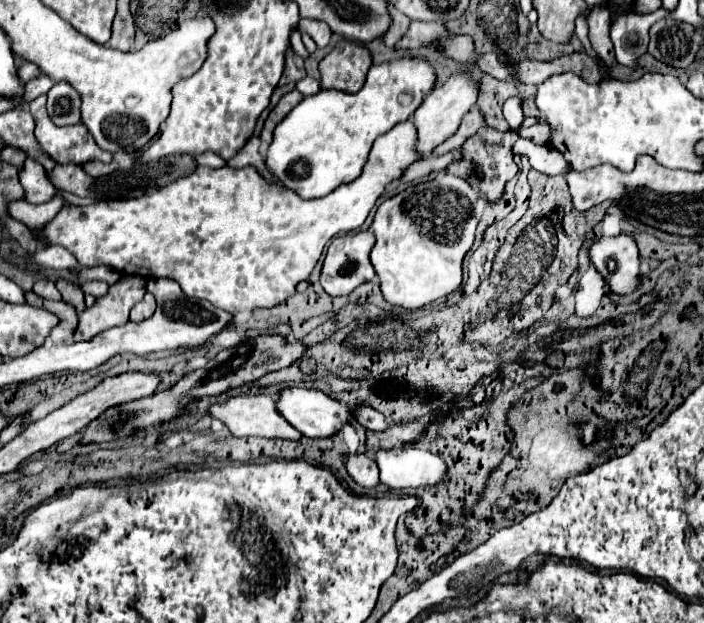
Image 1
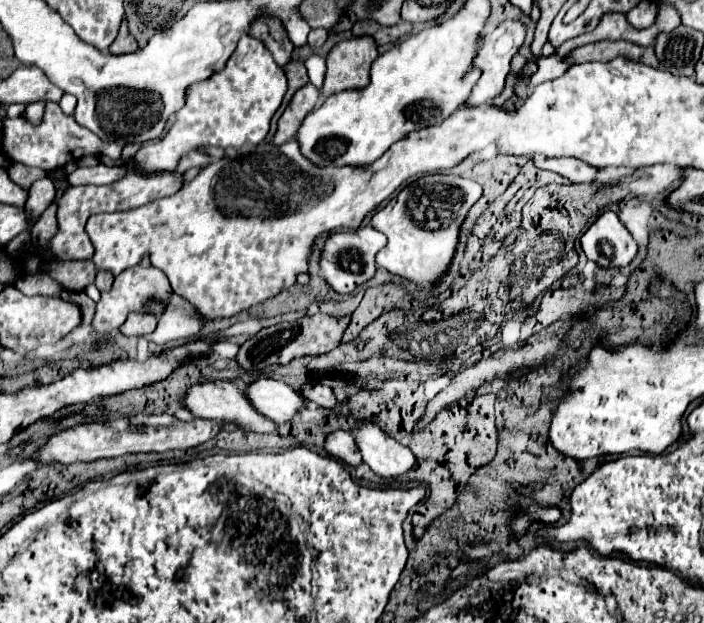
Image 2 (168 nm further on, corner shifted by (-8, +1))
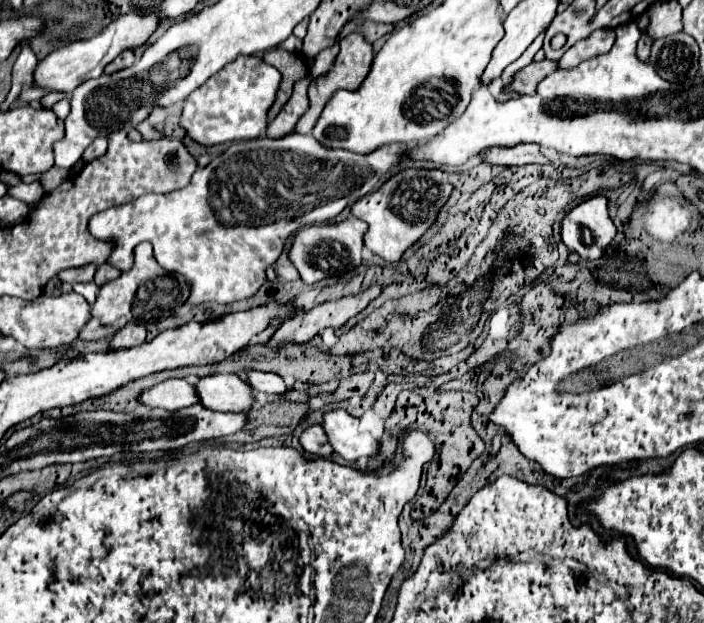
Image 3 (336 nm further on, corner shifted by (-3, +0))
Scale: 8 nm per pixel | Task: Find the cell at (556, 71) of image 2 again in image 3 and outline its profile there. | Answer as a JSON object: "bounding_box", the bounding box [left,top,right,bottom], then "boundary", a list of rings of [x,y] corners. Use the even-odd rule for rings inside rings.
{"bounding_box":[559,29,615,69],"boundary":[[[599,29],[593,31],[591,37],[575,43],[575,47],[571,47],[561,59],[559,59],[559,67],[561,69],[571,69],[575,65],[579,65],[581,61],[607,53],[615,43],[615,31],[613,29]]]}

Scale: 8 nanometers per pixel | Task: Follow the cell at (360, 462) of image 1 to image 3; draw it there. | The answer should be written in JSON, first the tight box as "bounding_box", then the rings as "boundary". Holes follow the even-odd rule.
{"bounding_box":[299,425,331,457],"boundary":[[[311,425],[299,435],[299,443],[307,453],[319,455],[319,457],[329,457],[331,449],[327,447],[327,439],[323,439],[323,427],[321,425]]]}

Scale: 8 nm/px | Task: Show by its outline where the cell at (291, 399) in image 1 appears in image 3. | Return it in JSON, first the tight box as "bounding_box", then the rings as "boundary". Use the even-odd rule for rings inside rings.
{"bounding_box":[195,375,251,411],"boundary":[[[205,375],[195,383],[199,403],[213,411],[251,411],[251,387],[241,375]]]}

